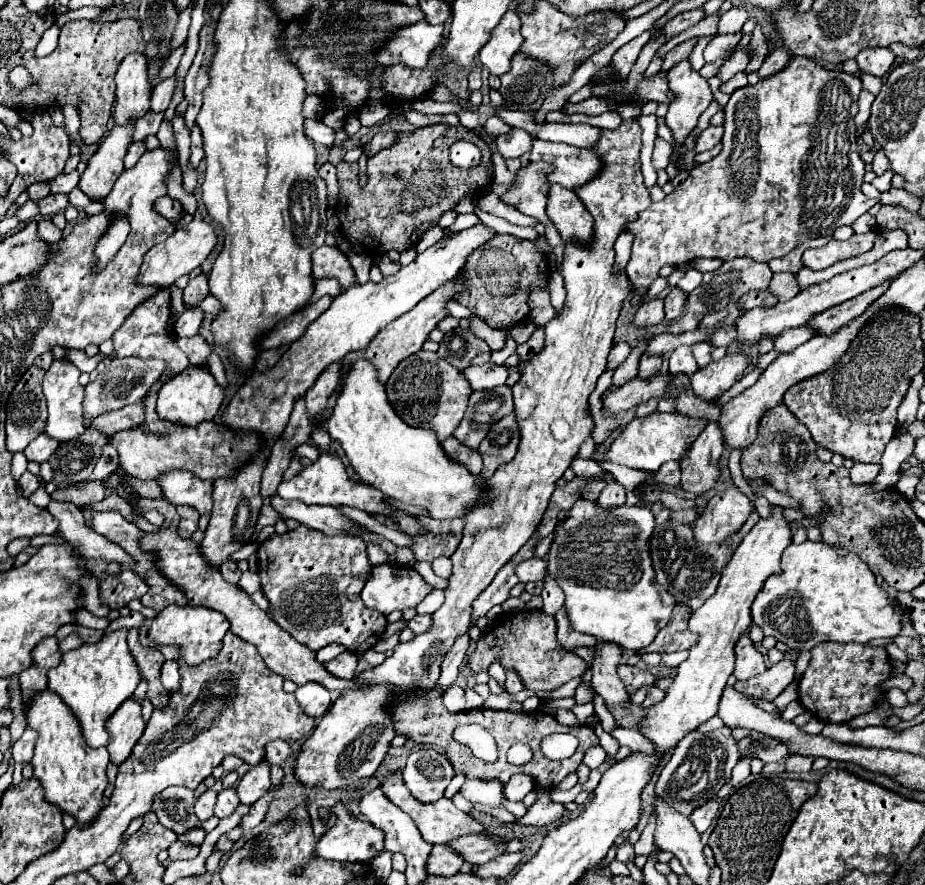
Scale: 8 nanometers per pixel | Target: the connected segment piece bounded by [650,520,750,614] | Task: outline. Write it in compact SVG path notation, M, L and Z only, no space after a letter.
M668 520L666 524L656 524L650 538L650 554L652 554L652 568L656 572L656 582L674 596L676 604L684 602L692 614L716 592L722 568L726 566L726 560L732 554L730 550L740 544L740 540L748 530L750 530L748 526L742 526L736 534L732 534L732 538L728 538L728 542L704 546L694 540L692 522Z

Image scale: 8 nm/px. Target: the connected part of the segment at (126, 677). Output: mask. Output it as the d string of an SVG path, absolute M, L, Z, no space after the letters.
M122 628L104 634L98 644L84 644L78 650L70 650L62 656L60 666L48 672L48 690L58 694L72 710L90 748L108 746L110 734L104 724L112 712L116 712L118 706L132 696L140 682L140 670L128 650L126 634L128 630Z

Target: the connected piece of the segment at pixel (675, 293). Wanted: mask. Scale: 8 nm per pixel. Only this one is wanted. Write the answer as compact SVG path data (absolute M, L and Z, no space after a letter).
M672 288L668 292L668 296L666 296L666 306L664 306L666 320L672 322L672 320L680 318L680 314L684 312L684 304L686 304L686 294L682 290L678 290L678 288Z

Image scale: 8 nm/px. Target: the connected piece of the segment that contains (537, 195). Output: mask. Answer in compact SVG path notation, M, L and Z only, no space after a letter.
M546 162L524 166L516 172L516 178L506 190L500 200L508 206L514 206L518 212L538 218L546 227L545 236L551 246L557 246L562 242L561 236L546 215L546 202L548 202L548 172L552 172L554 166Z

